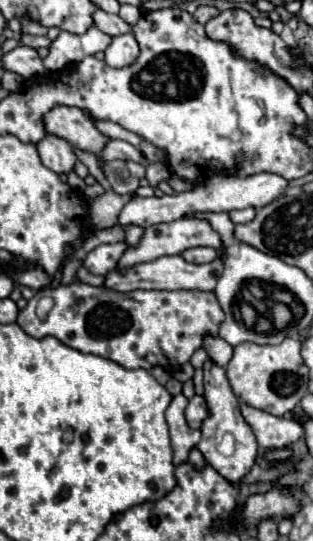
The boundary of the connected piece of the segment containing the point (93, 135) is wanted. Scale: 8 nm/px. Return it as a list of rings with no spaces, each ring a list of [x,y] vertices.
[[[57,106],[45,116],[45,128],[49,134],[55,134],[67,140],[73,148],[91,152],[99,156],[107,146],[109,138],[97,130],[95,122],[79,108]]]

